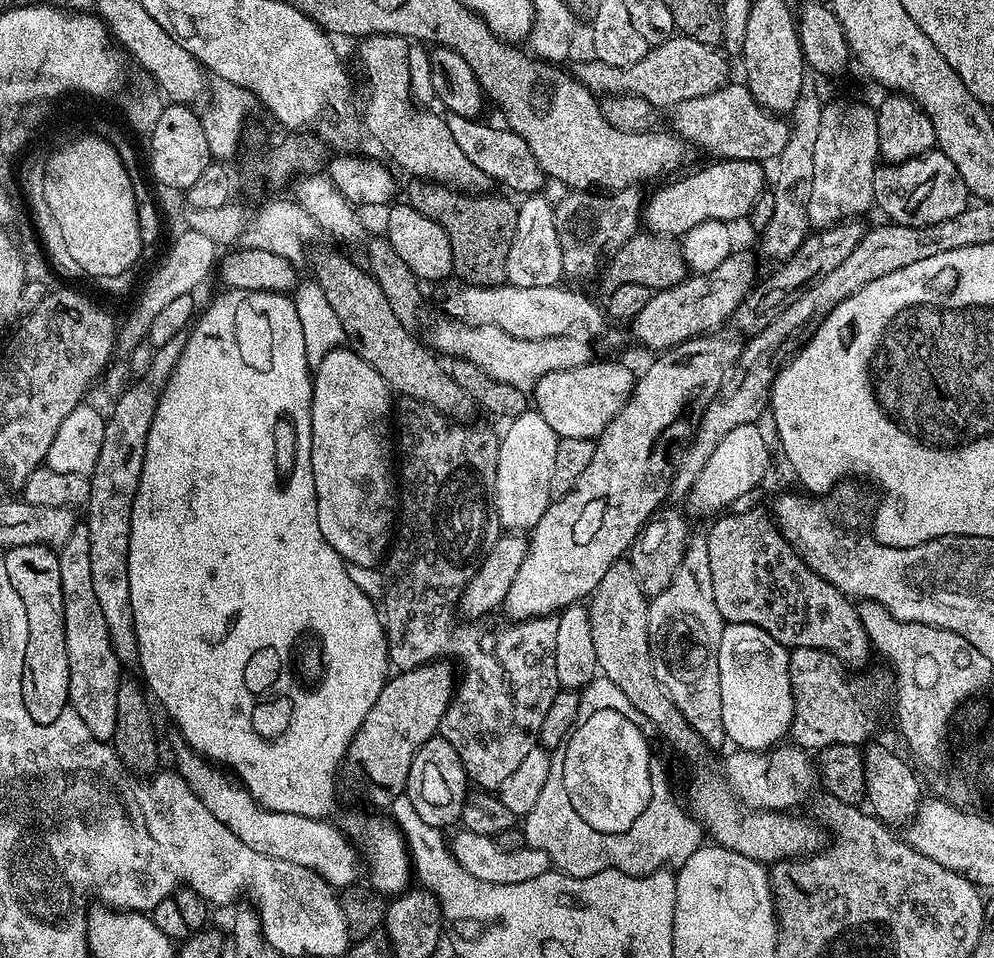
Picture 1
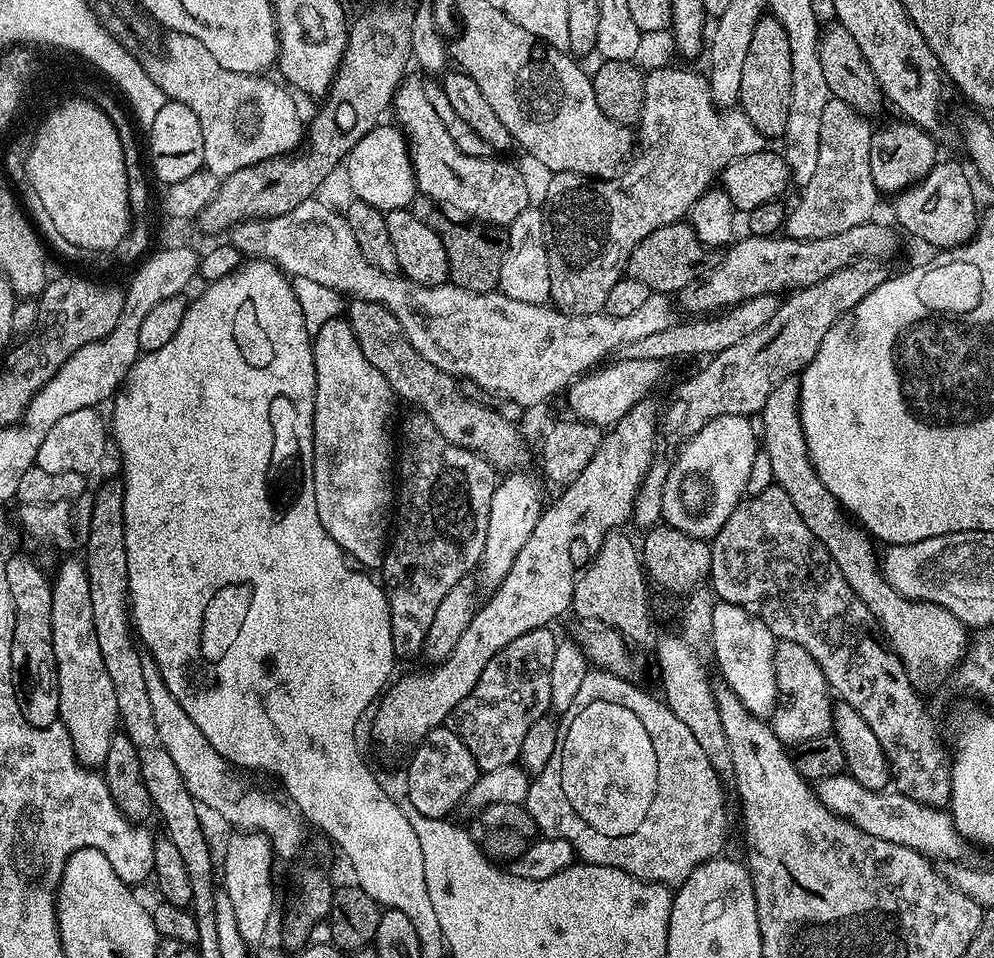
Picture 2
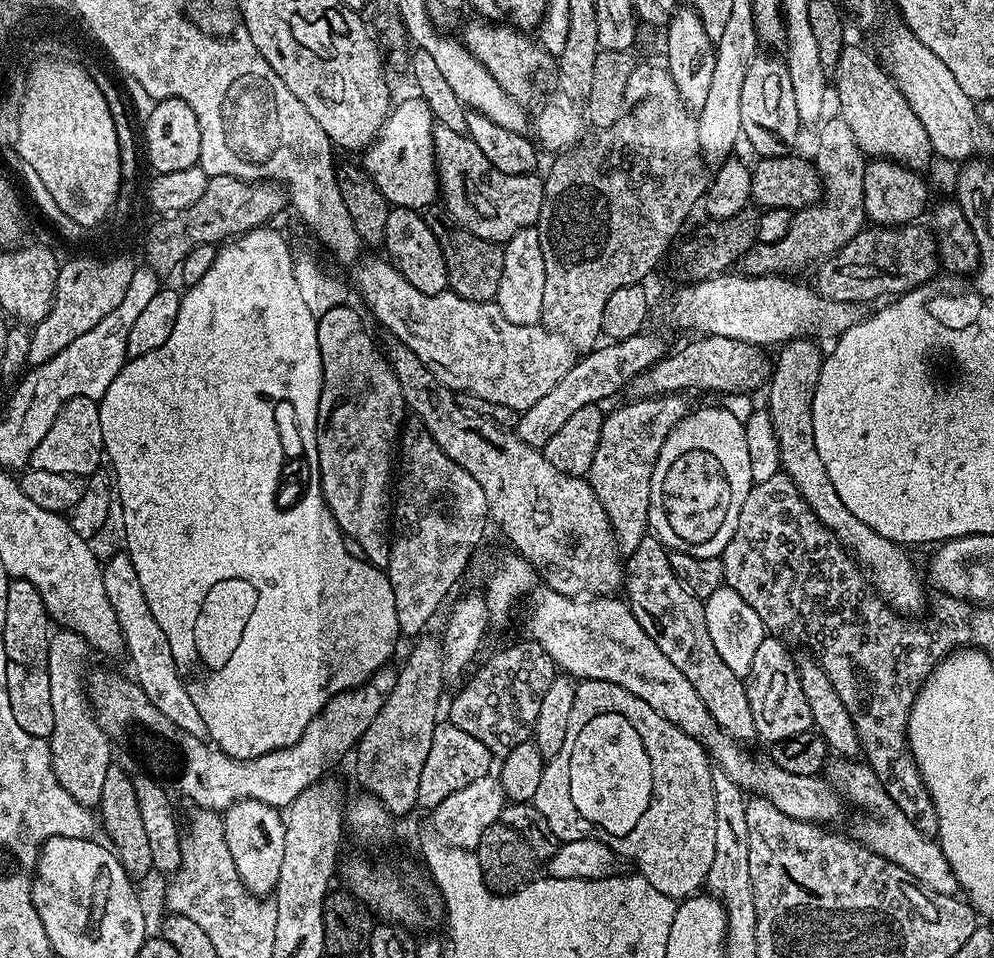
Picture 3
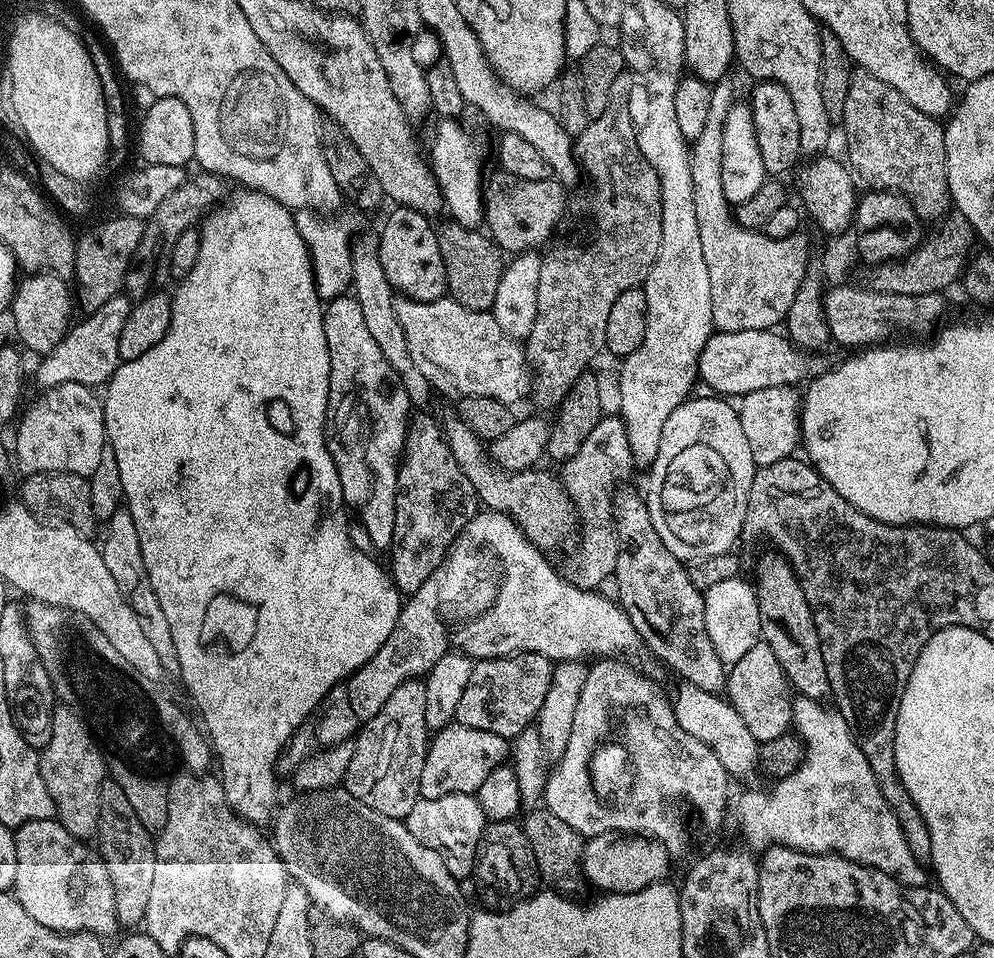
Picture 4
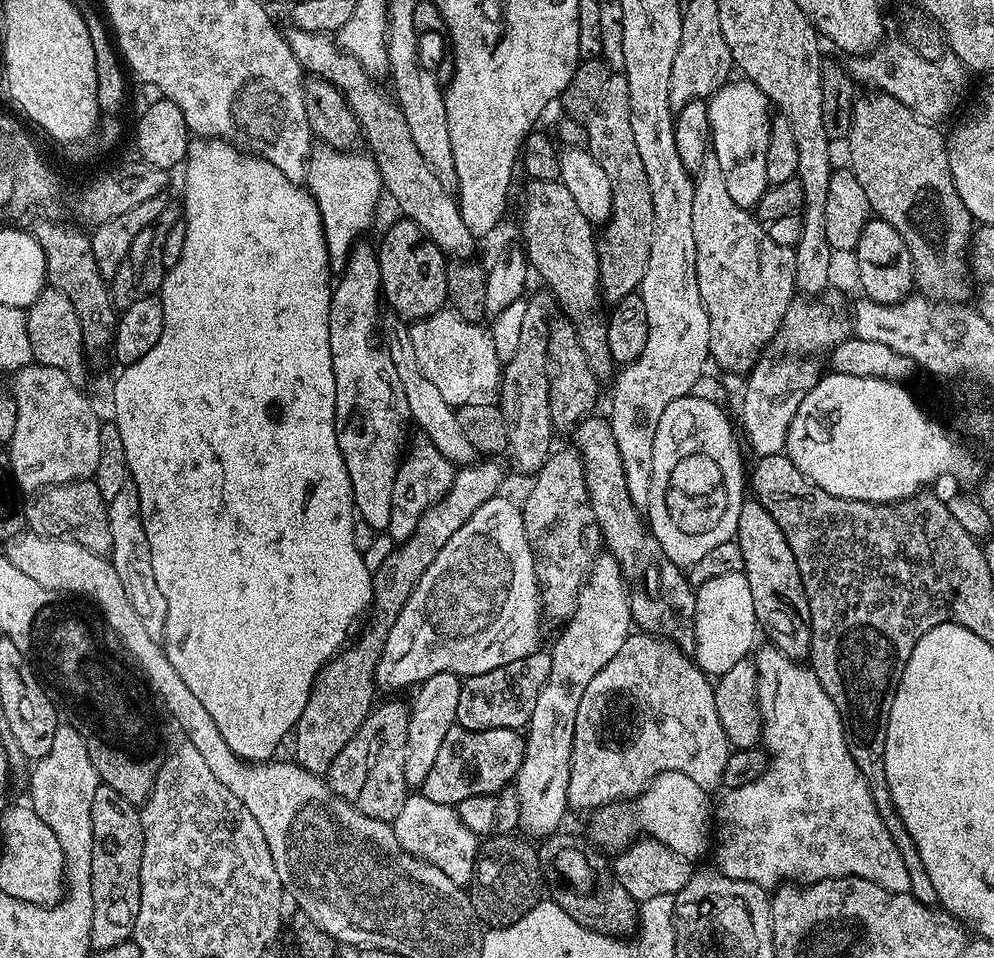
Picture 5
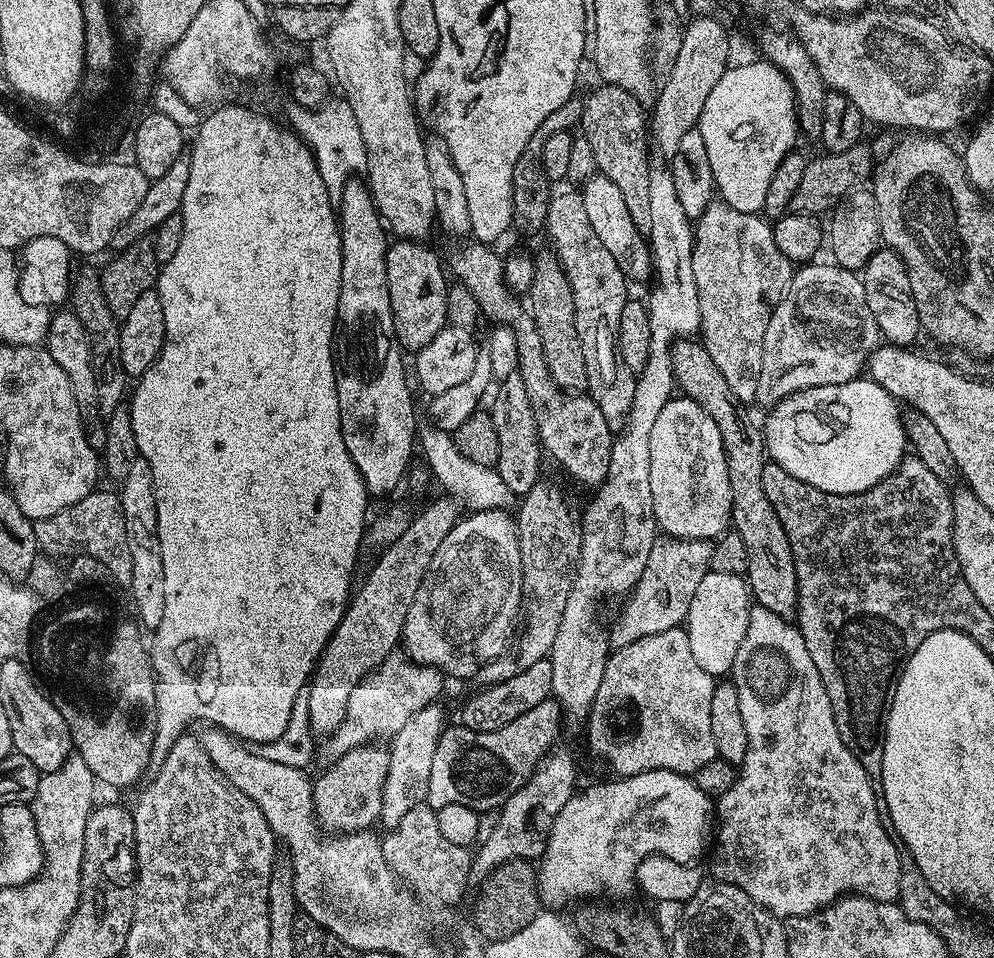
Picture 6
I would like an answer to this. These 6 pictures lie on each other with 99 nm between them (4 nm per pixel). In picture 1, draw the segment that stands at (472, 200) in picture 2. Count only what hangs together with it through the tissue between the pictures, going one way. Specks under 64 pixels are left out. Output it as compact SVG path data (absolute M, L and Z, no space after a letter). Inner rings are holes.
M365 36L360 44L360 68L368 79L368 97L362 104L362 124L368 132L392 155L392 160L409 177L417 180L435 180L445 184L457 192L469 194L488 194L493 191L494 181L477 167L470 164L465 154L462 154L453 135L447 130L447 122L443 115L425 111L412 101L410 84L410 62L408 61L409 41L403 36Z

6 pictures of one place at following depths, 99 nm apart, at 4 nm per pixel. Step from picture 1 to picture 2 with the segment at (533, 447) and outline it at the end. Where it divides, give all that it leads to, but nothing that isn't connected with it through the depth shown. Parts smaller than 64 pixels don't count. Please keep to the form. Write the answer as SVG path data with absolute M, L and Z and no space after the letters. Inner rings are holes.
M512 470L505 476L508 477L497 483L490 498L490 526L486 526L486 546L478 565L479 583L483 587L485 584L488 590L495 590L502 578L506 578L510 566L514 566L514 558L518 558L518 550L526 546L542 511L540 488L524 470Z

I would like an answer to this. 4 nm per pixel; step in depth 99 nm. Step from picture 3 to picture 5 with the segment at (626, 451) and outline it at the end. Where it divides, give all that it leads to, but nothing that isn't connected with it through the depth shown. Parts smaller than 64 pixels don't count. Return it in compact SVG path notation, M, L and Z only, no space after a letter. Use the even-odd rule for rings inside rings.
M567 446L561 450L553 451L549 456L548 461L540 467L539 472L535 473L534 479L536 480L532 484L532 489L528 492L528 497L522 500L522 511L524 514L524 525L526 526L526 538L530 542L532 547L532 553L536 559L536 577L540 583L540 603L542 605L542 612L545 617L553 616L554 619L560 620L559 622L567 622L572 618L572 611L576 605L576 599L580 593L580 587L584 585L584 579L588 577L588 572L592 568L592 561L596 559L598 553L602 548L602 537L600 535L600 527L596 524L594 518L594 510L590 506L590 494L586 490L586 478L584 477L584 462L580 459L579 452L575 447Z

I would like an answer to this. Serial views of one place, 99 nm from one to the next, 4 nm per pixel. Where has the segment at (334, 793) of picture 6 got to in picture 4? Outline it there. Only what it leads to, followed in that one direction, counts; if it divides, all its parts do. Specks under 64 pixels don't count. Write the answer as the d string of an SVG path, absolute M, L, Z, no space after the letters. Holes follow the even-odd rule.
M417 678L398 686L382 710L361 727L354 743L354 758L350 758L343 787L358 798L358 802L370 806L370 810L395 820L407 819L410 810L421 799L422 767L430 743L430 730L426 726L425 681Z

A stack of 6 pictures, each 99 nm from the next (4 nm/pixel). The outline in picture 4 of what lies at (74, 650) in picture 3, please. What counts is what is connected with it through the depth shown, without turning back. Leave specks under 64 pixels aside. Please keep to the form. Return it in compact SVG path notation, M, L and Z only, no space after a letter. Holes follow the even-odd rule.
M57 707L53 711L50 742L40 752L40 769L60 825L71 836L95 837L100 827L100 783L106 779L104 753L100 751L97 737L72 707Z

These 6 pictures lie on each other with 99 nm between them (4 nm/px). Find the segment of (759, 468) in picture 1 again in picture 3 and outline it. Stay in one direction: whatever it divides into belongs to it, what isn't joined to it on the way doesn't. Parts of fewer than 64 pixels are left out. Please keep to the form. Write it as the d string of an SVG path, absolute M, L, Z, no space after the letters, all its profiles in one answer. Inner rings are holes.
M724 408L689 411L670 430L658 454L650 482L648 527L672 552L723 557L726 542L738 530L738 514L752 486L744 420Z

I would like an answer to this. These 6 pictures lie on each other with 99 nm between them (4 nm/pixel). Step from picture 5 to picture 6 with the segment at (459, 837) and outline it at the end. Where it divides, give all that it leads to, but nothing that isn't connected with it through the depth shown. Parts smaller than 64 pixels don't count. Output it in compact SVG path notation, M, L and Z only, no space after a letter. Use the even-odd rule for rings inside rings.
M427 806L410 809L406 818L402 818L398 826L391 829L387 835L388 837L385 835L382 840L384 856L388 865L409 888L432 902L443 902L448 906L461 903L459 900L468 888L468 880L473 879L473 853L468 848L450 842L450 838L442 834L433 809Z

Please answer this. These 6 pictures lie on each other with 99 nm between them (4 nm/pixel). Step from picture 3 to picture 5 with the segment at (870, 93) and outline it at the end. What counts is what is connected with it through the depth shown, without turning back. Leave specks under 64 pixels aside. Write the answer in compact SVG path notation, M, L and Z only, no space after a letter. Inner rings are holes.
M879 90L867 94L869 96L857 95L852 101L852 125L846 147L847 163L854 178L858 178L858 186L862 186L866 194L869 209L902 234L902 242L906 242L906 250L910 250L912 275L919 295L934 301L967 301L973 284L970 279L970 241L974 221L962 198L958 198L958 190L950 174L945 133L940 133L935 123L920 119L906 105L898 102L898 98Z

